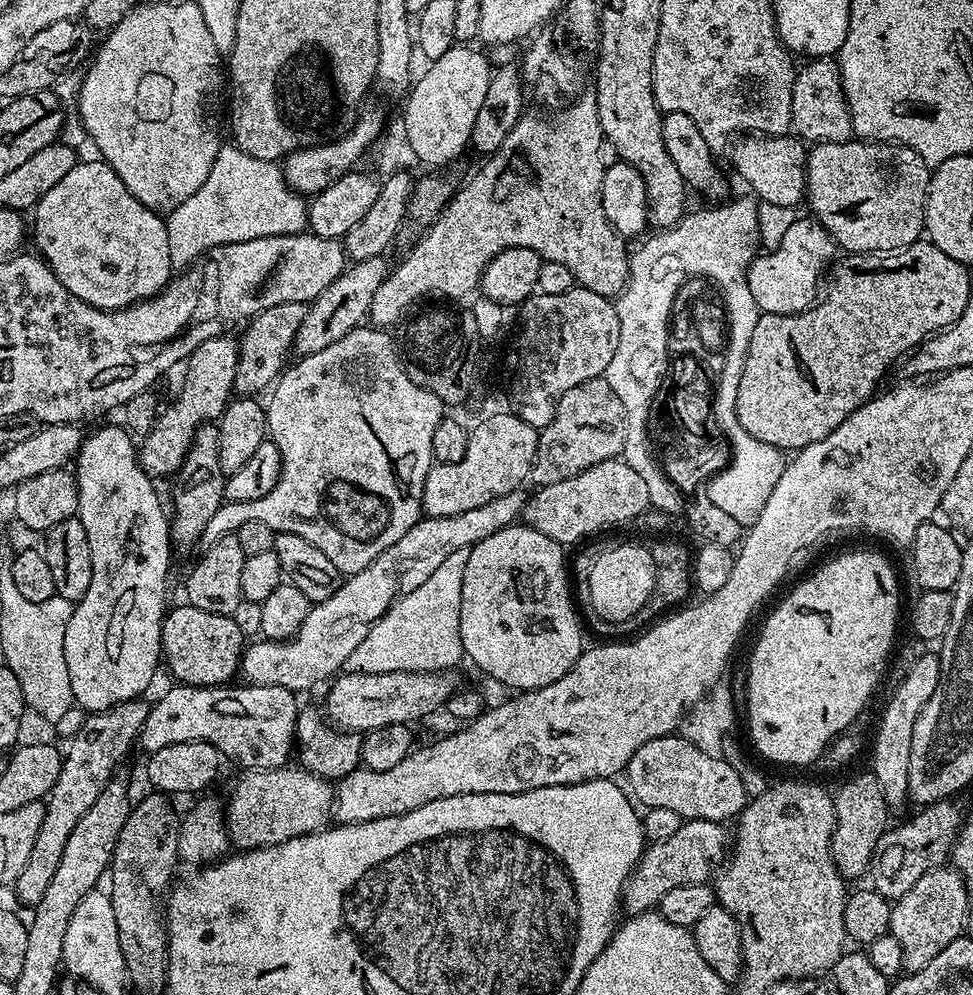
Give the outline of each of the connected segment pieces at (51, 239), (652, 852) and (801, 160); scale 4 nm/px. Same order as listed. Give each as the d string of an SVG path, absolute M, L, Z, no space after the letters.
M99 158L81 159L58 182L42 194L34 209L36 215L36 248L48 269L66 286L72 295L82 298L95 308L113 312L115 308L129 308L140 300L149 300L157 296L174 275L170 260L169 239L165 217L161 213L147 208L118 178L118 174Z
M684 820L670 838L649 843L624 883L620 895L623 911L628 916L650 912L659 905L662 894L677 886L709 883L730 852L730 832L724 828L718 820Z
M748 134L731 145L731 152L737 174L752 187L751 195L757 201L765 200L776 208L792 208L799 200L801 203L805 199L808 191L808 152L805 141L799 136Z

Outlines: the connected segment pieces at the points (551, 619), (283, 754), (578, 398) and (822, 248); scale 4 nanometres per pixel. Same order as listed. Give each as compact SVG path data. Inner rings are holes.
M517 522L498 530L498 534L490 534L490 538L482 538L473 548L468 549L466 574L462 574L462 606L460 607L460 637L464 647L465 657L473 660L486 675L500 684L505 684L512 690L531 690L541 688L550 682L558 682L562 674L566 674L580 657L586 641L580 633L580 620L576 617L576 608L572 605L572 592L568 589L568 568L564 565L565 549L558 542L546 538L546 534L538 534L538 530L528 527L523 522Z
M177 683L157 704L148 709L148 717L140 731L139 747L145 748L145 753L151 754L162 750L162 746L174 746L174 742L210 742L221 757L241 764L241 769L283 768L293 759L296 742L296 717L298 715L297 693L286 690L282 686L262 686L261 684L245 683L244 688L233 686L213 686L200 688L196 684Z
M595 376L562 394L554 418L545 428L539 429L539 433L536 460L530 473L531 483L543 486L574 478L574 474L603 460L615 460L623 453L626 418L622 401L618 394L614 394L608 380Z
M815 218L807 219L794 221L773 252L768 252L765 256L764 253L757 254L752 259L752 265L748 268L748 285L761 313L769 316L793 316L812 307L818 299L822 288L820 271L829 267L828 260L837 259L838 245Z

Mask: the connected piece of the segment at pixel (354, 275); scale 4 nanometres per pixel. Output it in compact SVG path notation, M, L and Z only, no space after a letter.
M387 255L357 260L351 266L345 267L344 273L318 298L308 304L306 318L302 318L302 326L298 326L298 334L294 345L294 352L297 357L318 354L318 350L326 350L326 346L334 346L338 338L346 338L350 330L361 327L365 323L370 302L374 302L374 293L378 291L378 286L388 276L390 271L389 257Z

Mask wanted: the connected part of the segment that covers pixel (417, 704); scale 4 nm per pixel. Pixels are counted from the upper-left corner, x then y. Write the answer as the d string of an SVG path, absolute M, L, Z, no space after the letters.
M455 671L447 672L391 672L390 674L362 674L361 672L344 672L331 681L332 689L328 692L326 716L337 728L346 732L367 734L382 726L395 724L411 725L412 720L420 720L431 714L435 708L443 709L448 700L461 687L462 681Z

